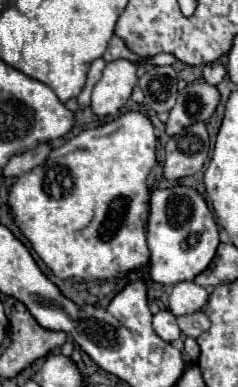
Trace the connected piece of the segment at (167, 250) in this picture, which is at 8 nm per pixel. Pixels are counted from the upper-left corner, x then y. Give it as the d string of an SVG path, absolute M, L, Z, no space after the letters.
M176 185L170 189L154 189L150 193L150 219L148 219L148 247L150 247L150 279L160 285L176 285L180 281L192 281L196 275L208 269L216 247L218 247L218 227L214 215L210 213L206 201L192 189Z

